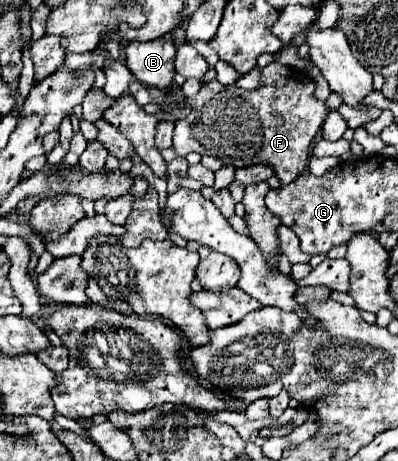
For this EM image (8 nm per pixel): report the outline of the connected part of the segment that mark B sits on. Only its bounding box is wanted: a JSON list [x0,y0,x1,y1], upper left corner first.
[126,34,174,90]

